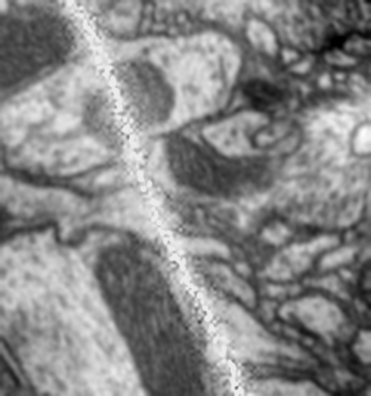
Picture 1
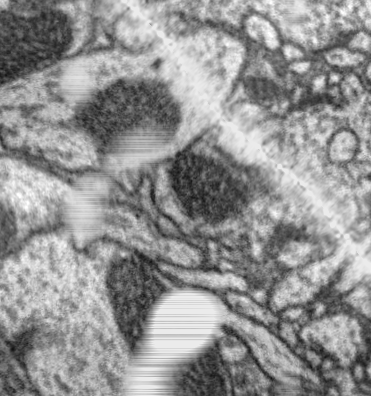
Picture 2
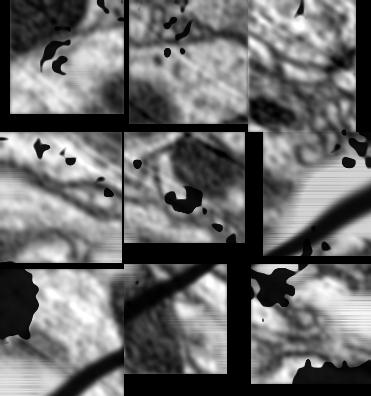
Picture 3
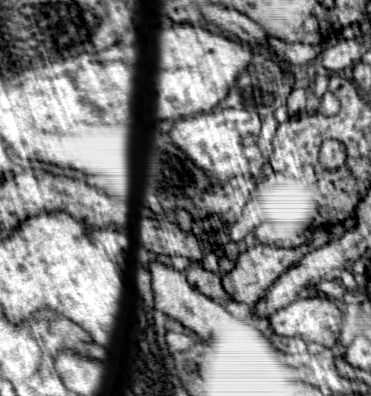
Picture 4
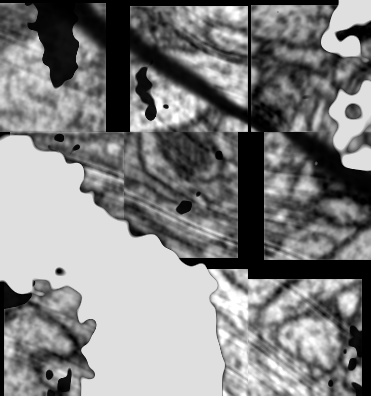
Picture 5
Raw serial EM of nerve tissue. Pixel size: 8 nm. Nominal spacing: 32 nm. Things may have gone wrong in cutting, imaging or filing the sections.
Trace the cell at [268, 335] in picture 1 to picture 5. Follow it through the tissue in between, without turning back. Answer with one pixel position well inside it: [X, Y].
[246, 314]

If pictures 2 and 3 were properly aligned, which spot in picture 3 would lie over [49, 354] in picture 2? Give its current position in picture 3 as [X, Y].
[53, 368]

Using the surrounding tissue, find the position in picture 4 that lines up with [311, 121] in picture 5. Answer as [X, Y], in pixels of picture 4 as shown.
[313, 92]

